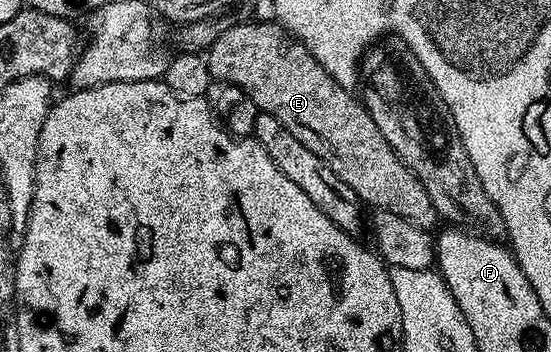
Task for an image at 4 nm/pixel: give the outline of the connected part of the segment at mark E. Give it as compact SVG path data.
M240 22L219 34L207 53L213 78L239 86L258 110L279 118L311 154L319 154L347 182L349 192L362 205L370 204L370 209L378 212L399 214L411 226L436 229L439 217L431 206L431 198L427 198L427 190L423 190L423 182L391 150L360 99L335 82L305 45L291 38L280 24L257 23Z

